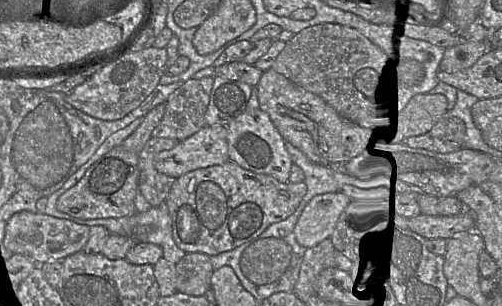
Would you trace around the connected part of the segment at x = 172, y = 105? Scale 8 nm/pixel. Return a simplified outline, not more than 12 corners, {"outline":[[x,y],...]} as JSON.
{"outline":[[213,82],[182,83],[151,136],[181,141],[204,127]]}

